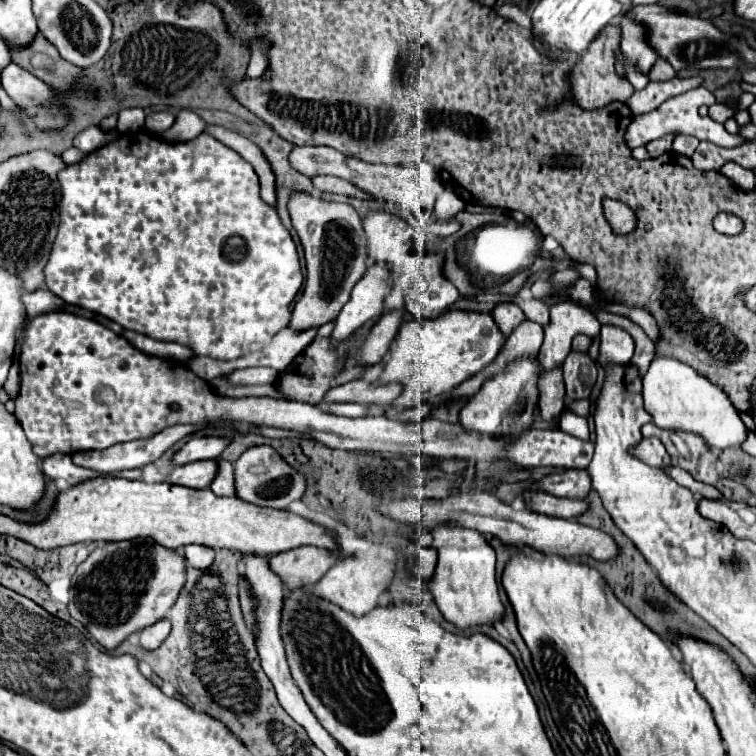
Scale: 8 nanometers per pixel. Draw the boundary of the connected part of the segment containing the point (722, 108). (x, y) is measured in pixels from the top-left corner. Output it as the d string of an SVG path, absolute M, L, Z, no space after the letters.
M716 103L716 105L712 105L710 107L710 113L708 113L714 121L718 121L718 123L724 123L728 117L732 117L734 115L734 111L730 109L730 107L726 107L726 105L722 105L722 103Z

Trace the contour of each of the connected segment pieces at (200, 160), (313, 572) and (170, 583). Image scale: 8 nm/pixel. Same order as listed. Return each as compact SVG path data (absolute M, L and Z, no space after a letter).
M146 131L124 133L107 145L84 155L82 161L66 165L66 169L58 173L58 181L62 187L60 225L56 241L50 251L50 259L44 267L44 281L52 293L64 299L64 303L100 313L110 321L116 321L124 329L148 335L158 341L180 343L190 347L194 355L204 355L220 361L238 359L252 351L262 349L280 329L284 329L290 323L288 305L298 293L304 279L298 263L296 243L292 241L288 229L282 225L274 207L270 207L260 197L260 183L252 165L244 157L240 157L234 149L210 137L206 131L200 133L196 139L180 143L168 143Z
M302 545L284 553L276 553L270 557L270 567L278 573L288 589L300 585L314 585L324 577L324 573L340 561L342 551L330 551L314 545Z
M114 541L96 547L72 575L68 611L106 649L114 649L136 629L156 623L176 603L186 581L186 561L156 541Z

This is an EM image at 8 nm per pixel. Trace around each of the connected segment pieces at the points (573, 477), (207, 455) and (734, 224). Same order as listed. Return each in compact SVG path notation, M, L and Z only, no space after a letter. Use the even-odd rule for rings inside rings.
M568 469L560 475L548 475L536 485L556 497L586 497L590 491L590 477L584 469Z
M192 437L176 455L174 463L184 465L192 461L202 461L202 459L218 459L220 453L224 451L224 445L228 445L228 437Z
M720 213L714 217L714 227L718 233L724 233L724 235L736 235L742 231L742 221L736 217L736 215L730 215L730 213Z

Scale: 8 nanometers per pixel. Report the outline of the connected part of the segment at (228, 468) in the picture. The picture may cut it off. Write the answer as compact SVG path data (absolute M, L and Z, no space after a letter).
M220 459L218 461L218 473L216 479L212 481L210 489L220 495L220 497L236 497L236 487L234 487L234 463Z

